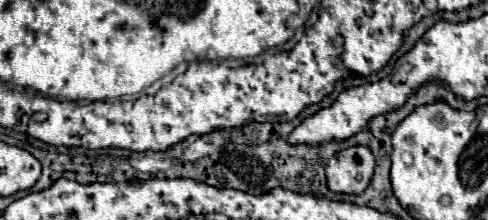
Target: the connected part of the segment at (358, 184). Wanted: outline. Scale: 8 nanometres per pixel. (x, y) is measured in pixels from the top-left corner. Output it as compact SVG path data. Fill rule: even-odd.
M364 146L334 154L326 166L326 184L332 192L362 194L374 174L374 156Z

